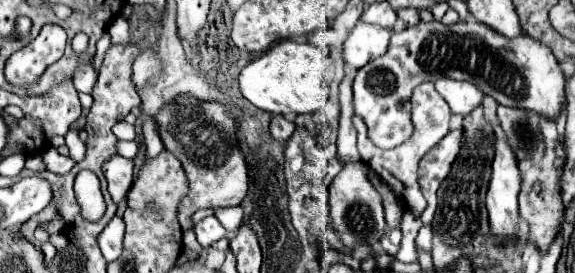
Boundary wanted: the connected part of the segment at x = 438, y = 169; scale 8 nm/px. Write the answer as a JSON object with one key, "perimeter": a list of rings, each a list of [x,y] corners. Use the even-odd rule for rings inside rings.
{"perimeter":[[[460,130],[450,132],[446,138],[440,140],[440,144],[436,144],[436,148],[432,148],[422,160],[420,160],[420,170],[418,170],[418,184],[420,190],[428,202],[426,210],[422,212],[420,220],[424,226],[432,224],[434,212],[436,212],[436,190],[442,184],[442,180],[448,176],[448,170],[456,158],[460,150]]]}

